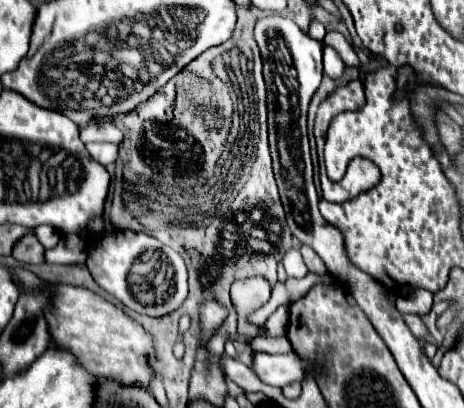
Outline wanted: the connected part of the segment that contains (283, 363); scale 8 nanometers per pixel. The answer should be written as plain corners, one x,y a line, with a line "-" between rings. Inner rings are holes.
255,353
251,369
263,383
285,387
293,381
301,381
303,369
313,371
313,365
295,353
287,353
287,355

